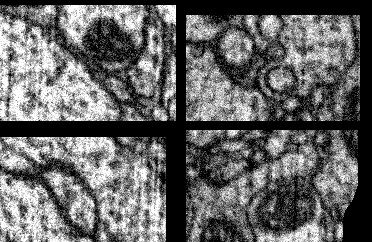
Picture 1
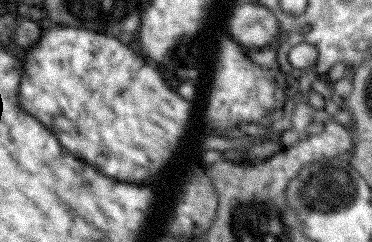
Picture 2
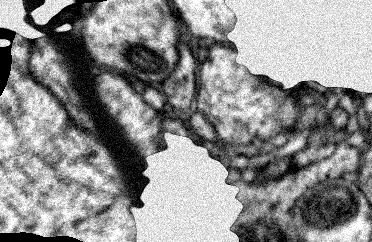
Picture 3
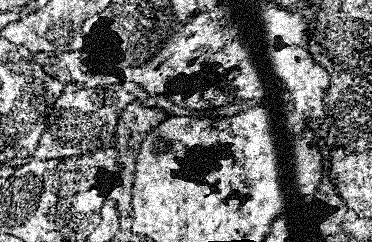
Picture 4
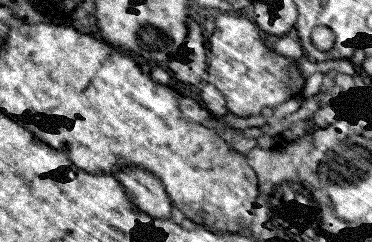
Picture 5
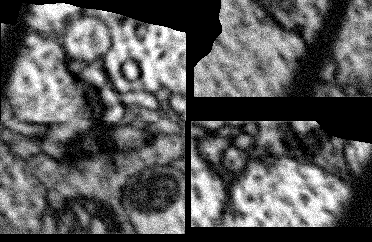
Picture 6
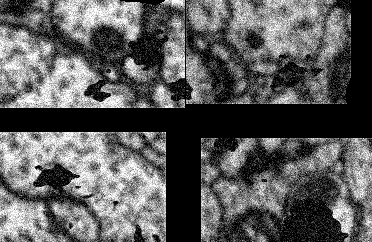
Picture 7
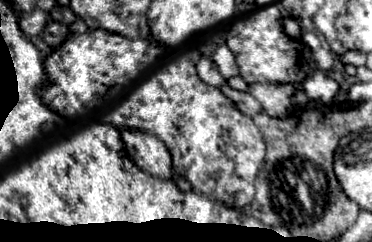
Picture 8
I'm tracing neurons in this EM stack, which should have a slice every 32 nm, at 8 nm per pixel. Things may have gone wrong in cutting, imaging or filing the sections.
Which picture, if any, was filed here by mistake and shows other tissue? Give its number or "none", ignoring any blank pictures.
4

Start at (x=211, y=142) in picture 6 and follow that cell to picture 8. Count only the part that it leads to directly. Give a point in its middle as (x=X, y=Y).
(x=34, y=25)

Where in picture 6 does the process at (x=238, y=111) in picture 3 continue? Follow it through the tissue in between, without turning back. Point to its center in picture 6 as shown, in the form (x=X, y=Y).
(x=47, y=97)

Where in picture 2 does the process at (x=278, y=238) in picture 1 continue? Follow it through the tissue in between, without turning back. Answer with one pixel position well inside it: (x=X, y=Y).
(x=336, y=200)

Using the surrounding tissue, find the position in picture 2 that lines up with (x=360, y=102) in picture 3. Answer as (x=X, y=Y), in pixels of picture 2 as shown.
(x=332, y=86)

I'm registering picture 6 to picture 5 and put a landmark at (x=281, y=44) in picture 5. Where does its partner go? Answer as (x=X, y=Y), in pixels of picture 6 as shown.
(x=85, y=70)

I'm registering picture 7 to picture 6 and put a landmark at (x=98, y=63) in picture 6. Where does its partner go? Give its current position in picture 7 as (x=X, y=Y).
(x=221, y=35)

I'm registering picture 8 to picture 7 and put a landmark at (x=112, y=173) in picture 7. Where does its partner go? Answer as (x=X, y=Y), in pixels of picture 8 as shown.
(x=188, y=107)

